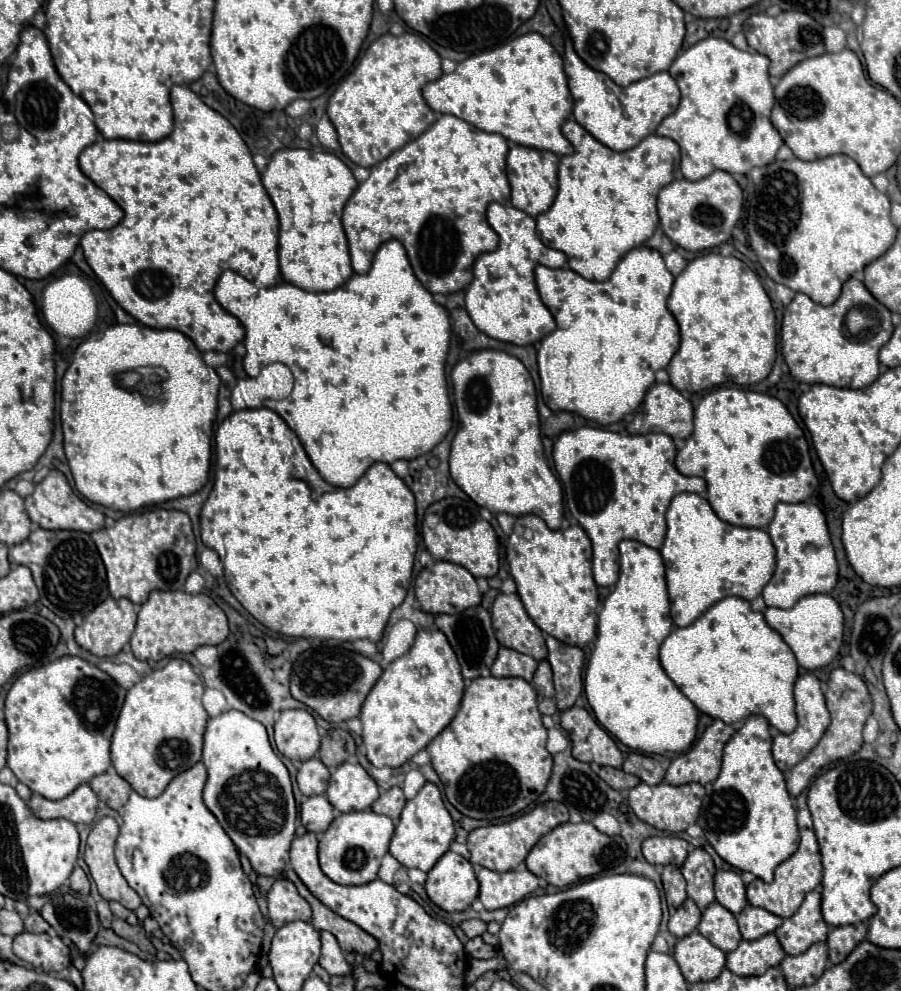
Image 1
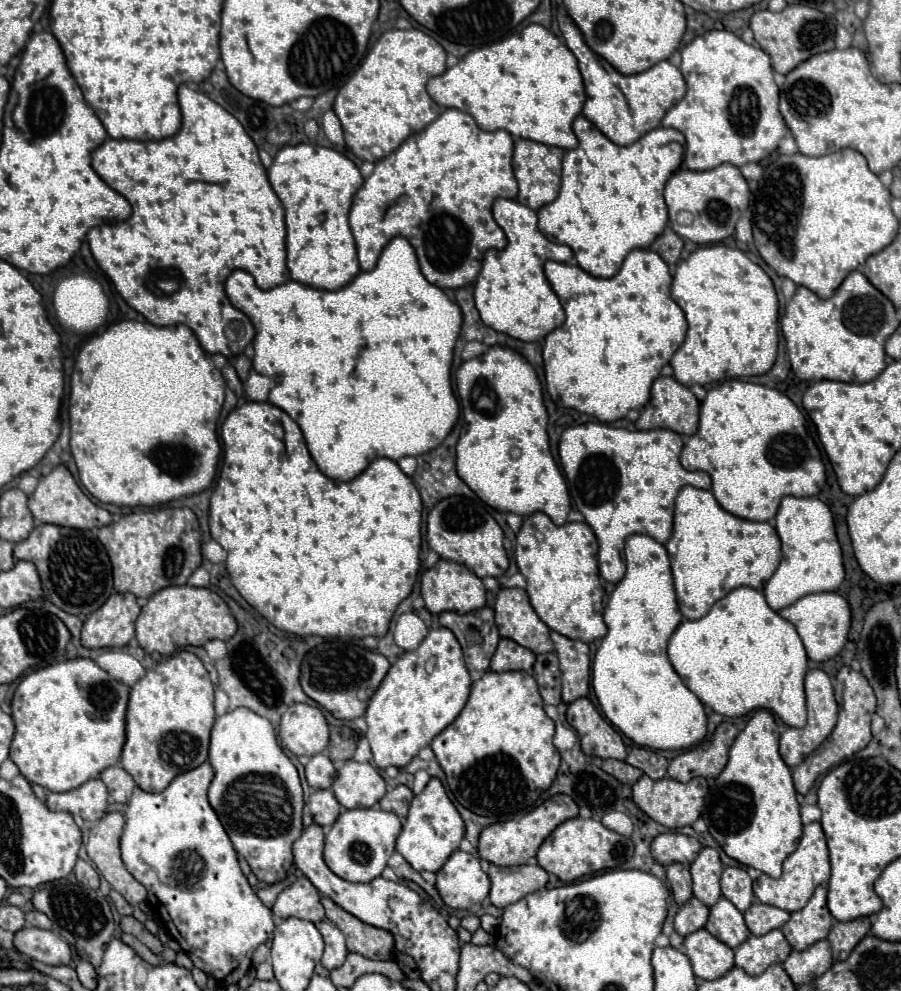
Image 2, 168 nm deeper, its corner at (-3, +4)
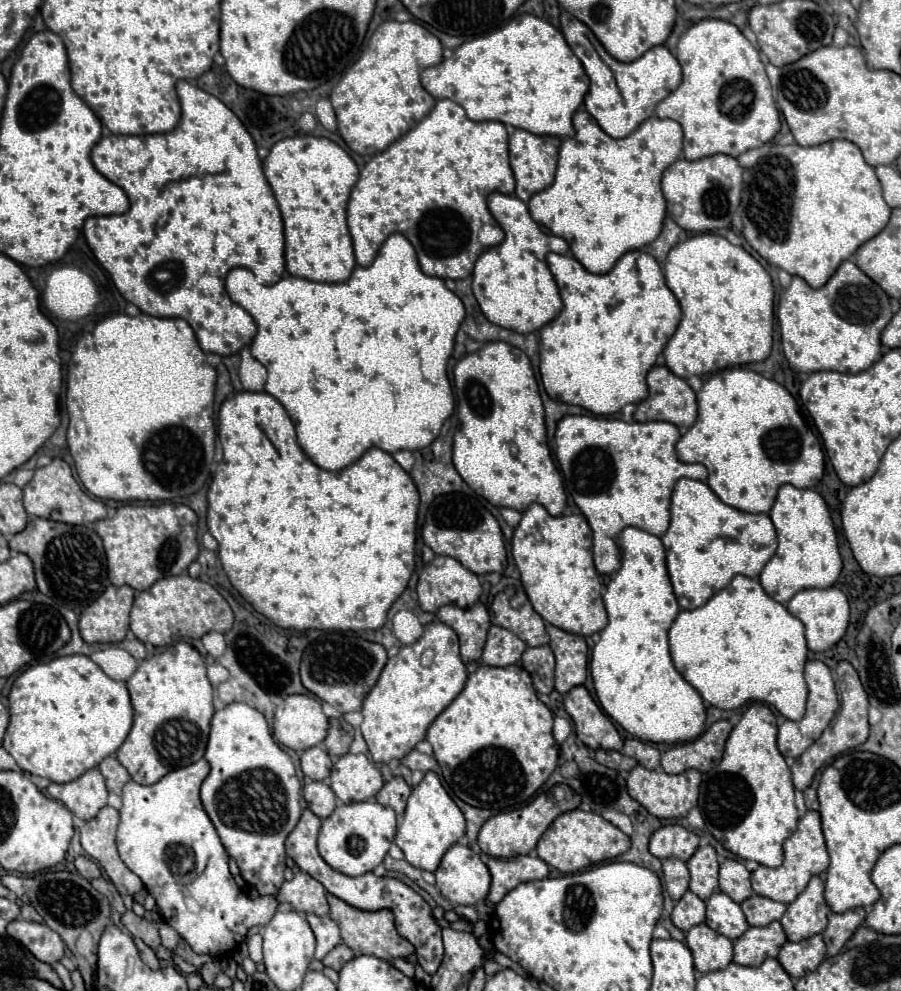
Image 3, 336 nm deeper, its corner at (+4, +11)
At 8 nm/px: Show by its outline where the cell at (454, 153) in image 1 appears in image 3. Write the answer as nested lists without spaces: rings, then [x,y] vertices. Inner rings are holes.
[[[439,100],[427,118],[423,118],[387,150],[375,154],[361,170],[347,206],[347,224],[357,264],[369,266],[381,244],[393,232],[401,232],[417,250],[417,258],[425,274],[453,280],[471,276],[473,264],[481,252],[501,244],[505,238],[505,232],[487,208],[487,196],[491,192],[513,194],[515,190],[507,138],[507,130],[501,122],[473,122],[457,102]]]

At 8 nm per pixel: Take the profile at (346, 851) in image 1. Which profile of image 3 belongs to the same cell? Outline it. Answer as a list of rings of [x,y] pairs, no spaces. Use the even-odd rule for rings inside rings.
[[[375,800],[341,804],[329,818],[323,820],[317,840],[319,854],[337,872],[347,876],[361,876],[375,870],[383,862],[389,846],[395,840],[395,830],[395,812],[383,804],[377,804]]]

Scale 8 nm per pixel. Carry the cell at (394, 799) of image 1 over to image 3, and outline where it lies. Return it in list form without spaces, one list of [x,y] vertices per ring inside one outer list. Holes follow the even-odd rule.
[[[393,778],[393,780],[389,780],[389,782],[377,792],[375,800],[377,800],[379,804],[383,804],[383,806],[393,808],[395,814],[397,814],[397,818],[401,820],[409,794],[411,794],[409,784],[407,784],[403,778]]]

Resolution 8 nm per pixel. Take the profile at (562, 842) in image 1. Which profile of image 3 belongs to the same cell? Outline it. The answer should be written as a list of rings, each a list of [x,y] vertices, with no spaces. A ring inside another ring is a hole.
[[[571,810],[561,814],[541,836],[537,844],[537,854],[541,860],[551,864],[563,874],[571,874],[577,870],[583,870],[591,864],[611,860],[631,848],[631,840],[627,834],[623,834],[617,826],[607,822],[595,812],[585,812],[585,810]]]

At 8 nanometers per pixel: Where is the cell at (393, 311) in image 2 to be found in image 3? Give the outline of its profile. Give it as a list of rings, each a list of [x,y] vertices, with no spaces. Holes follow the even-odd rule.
[[[395,232],[393,236],[389,236],[385,240],[385,244],[381,246],[381,250],[377,252],[375,260],[371,266],[357,266],[357,270],[351,274],[351,278],[347,282],[339,282],[339,284],[319,284],[319,282],[309,282],[303,278],[283,278],[273,286],[263,286],[257,284],[253,278],[253,272],[249,272],[247,268],[233,268],[227,278],[225,278],[225,286],[227,292],[231,296],[231,300],[235,304],[239,304],[241,308],[245,308],[255,324],[257,324],[257,336],[253,338],[251,344],[251,352],[253,356],[267,368],[269,378],[267,384],[264,386],[265,392],[269,392],[271,396],[275,396],[283,408],[287,410],[289,418],[295,424],[297,430],[297,440],[299,446],[303,448],[303,452],[323,470],[343,470],[345,466],[353,464],[355,460],[361,458],[361,454],[369,448],[381,448],[389,454],[395,454],[399,450],[419,450],[429,446],[441,432],[443,422],[453,414],[455,409],[455,400],[453,397],[453,390],[449,384],[447,374],[447,365],[449,356],[453,354],[453,346],[455,346],[455,334],[465,318],[465,306],[461,302],[461,298],[457,294],[453,294],[445,282],[437,276],[427,276],[421,272],[421,266],[417,262],[415,250],[411,246],[411,242]]]

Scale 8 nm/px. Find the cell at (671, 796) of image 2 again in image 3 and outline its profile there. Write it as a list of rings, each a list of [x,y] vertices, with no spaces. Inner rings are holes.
[[[635,766],[629,772],[627,778],[627,790],[633,800],[643,804],[649,814],[657,818],[679,818],[687,816],[687,812],[697,806],[697,796],[699,796],[699,787],[701,786],[701,772],[699,770],[687,770],[681,774],[667,774],[663,770],[647,770],[643,766]]]

